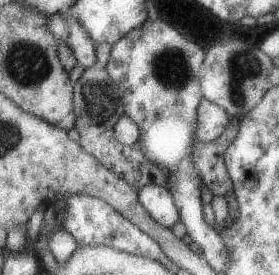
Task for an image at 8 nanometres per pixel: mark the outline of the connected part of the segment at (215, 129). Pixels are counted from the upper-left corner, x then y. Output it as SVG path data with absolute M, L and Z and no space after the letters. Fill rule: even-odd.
M203 98L198 107L197 140L203 143L220 138L232 117L217 104Z

